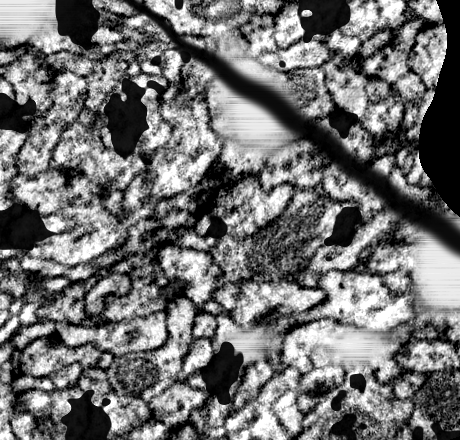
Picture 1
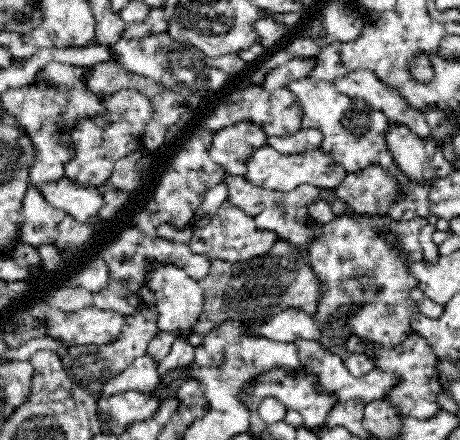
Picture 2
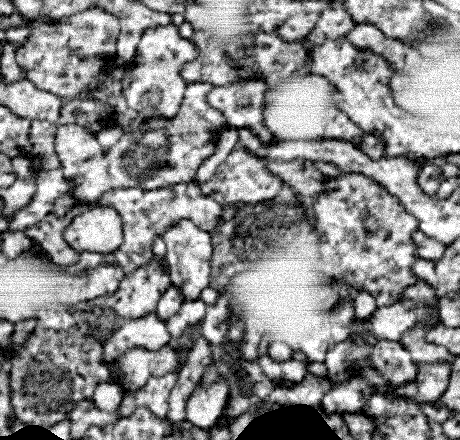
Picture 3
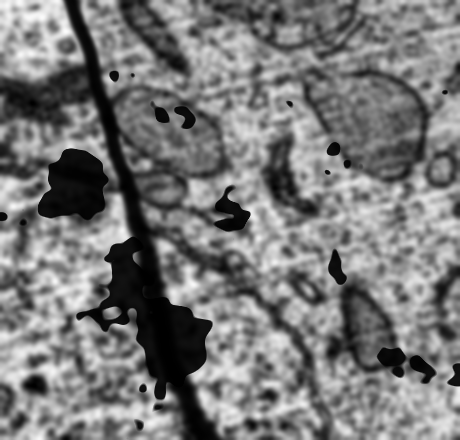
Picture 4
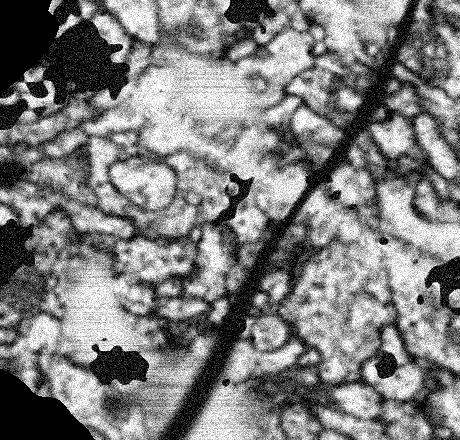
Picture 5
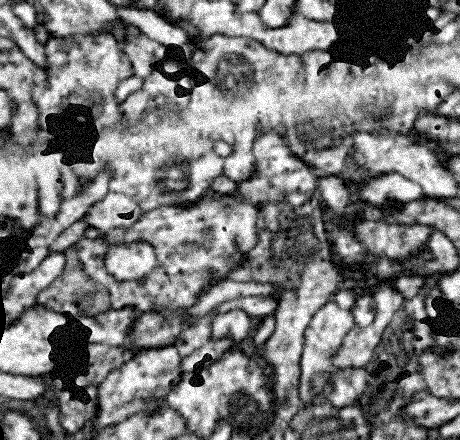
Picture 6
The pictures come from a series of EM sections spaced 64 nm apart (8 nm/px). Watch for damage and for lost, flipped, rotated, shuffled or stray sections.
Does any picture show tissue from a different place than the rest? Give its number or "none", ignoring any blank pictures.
4

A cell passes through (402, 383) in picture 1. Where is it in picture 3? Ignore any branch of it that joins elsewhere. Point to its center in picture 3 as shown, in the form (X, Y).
(360, 425)

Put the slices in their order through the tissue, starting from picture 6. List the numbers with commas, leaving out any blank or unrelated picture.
6, 5, 3, 2, 1

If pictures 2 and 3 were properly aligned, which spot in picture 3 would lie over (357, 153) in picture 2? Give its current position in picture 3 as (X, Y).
(358, 94)

